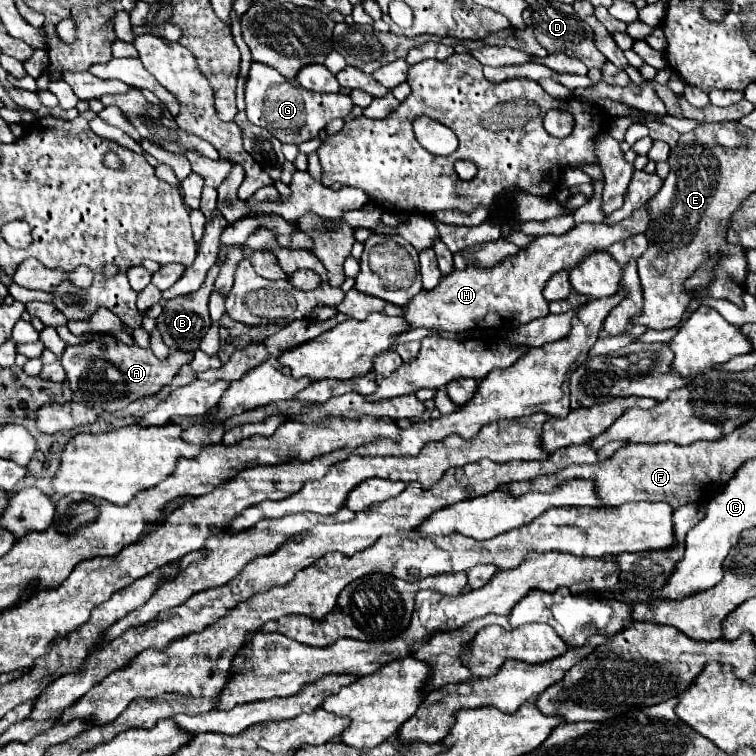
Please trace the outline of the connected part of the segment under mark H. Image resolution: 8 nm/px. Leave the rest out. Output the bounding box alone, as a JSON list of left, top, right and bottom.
[405,207,649,333]

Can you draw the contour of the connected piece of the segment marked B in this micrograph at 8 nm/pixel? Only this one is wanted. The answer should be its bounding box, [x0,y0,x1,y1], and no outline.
[157,263,221,351]

